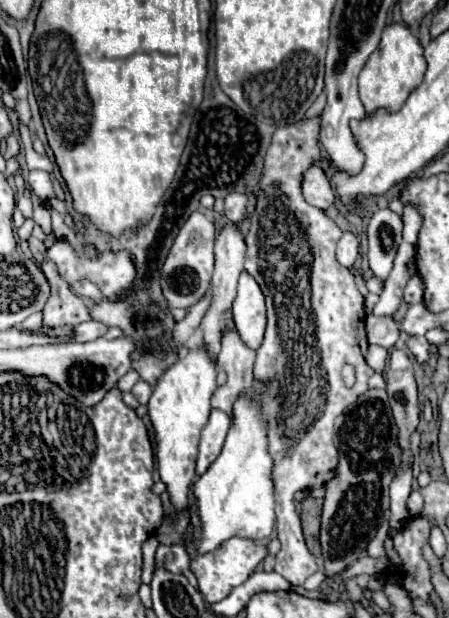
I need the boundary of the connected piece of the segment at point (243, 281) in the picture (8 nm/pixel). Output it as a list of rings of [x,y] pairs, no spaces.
[[[242,271],[238,279],[238,295],[234,299],[234,323],[238,335],[248,347],[258,349],[262,345],[266,327],[264,295],[256,279],[246,271]]]

